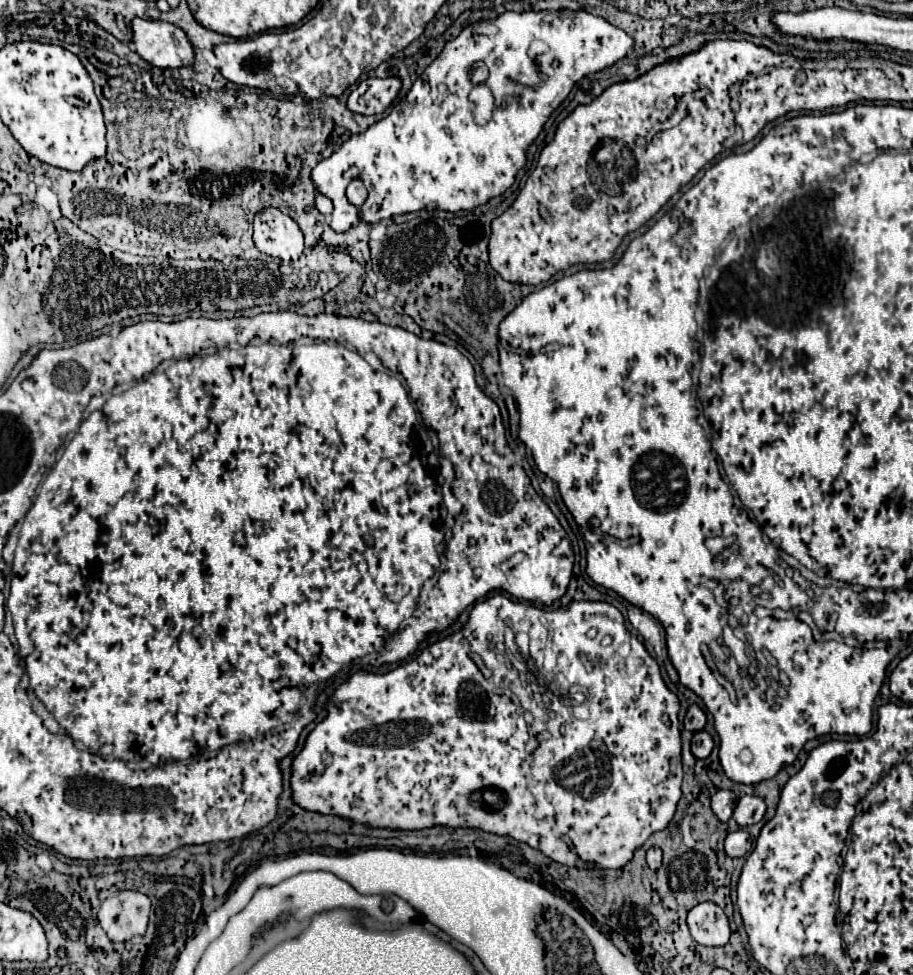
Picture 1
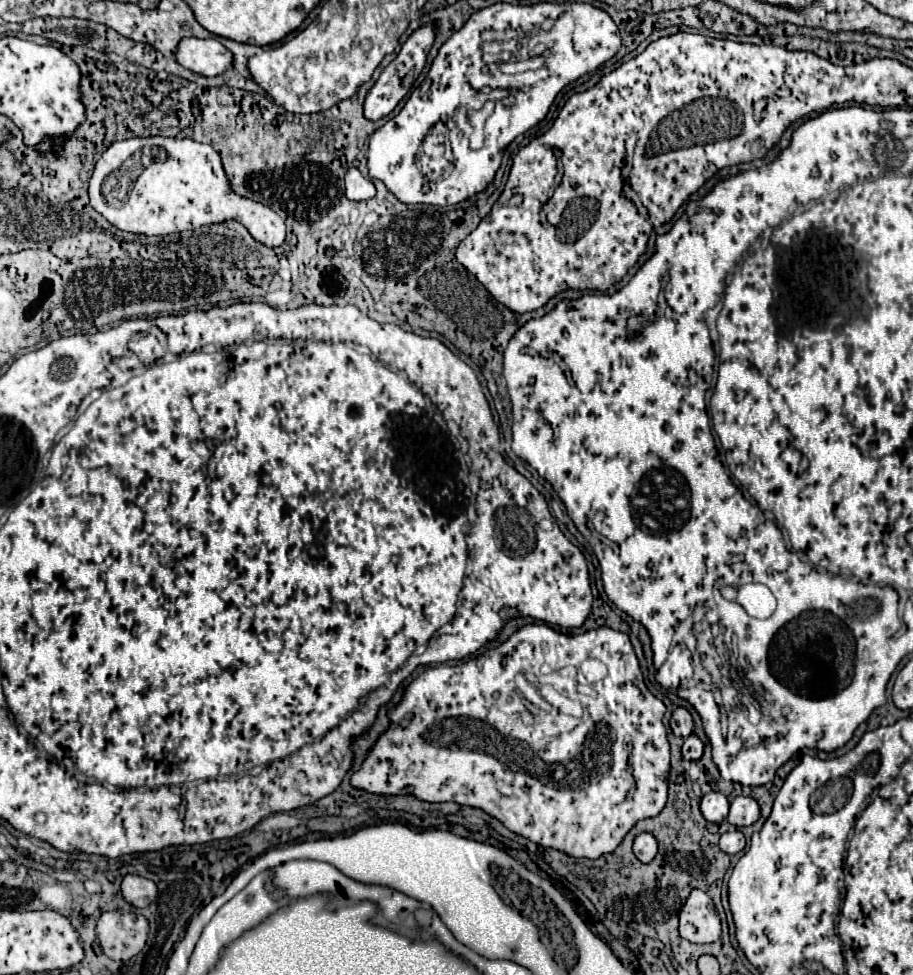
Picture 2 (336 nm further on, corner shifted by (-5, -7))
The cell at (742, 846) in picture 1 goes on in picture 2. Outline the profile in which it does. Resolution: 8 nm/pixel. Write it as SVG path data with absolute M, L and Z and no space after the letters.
M740 830L726 832L726 834L722 834L722 838L720 838L720 850L726 852L726 854L730 854L730 856L742 852L744 846L746 846L746 838L744 838L744 834L742 834Z

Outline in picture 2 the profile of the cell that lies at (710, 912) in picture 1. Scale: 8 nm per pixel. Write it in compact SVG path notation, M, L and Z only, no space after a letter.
M694 890L680 912L680 936L694 944L712 944L720 934L722 924L714 902L702 890Z

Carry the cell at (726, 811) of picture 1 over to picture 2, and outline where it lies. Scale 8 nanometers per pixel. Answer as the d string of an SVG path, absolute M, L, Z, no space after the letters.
M710 792L702 796L700 810L708 822L722 822L728 816L728 808L730 808L730 802L720 792Z

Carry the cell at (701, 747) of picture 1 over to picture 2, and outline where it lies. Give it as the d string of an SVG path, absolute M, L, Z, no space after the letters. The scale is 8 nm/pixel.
M690 734L690 736L684 740L684 746L682 746L682 756L684 756L684 760L696 762L696 760L702 758L702 754L704 754L704 744L702 744L702 740L700 740L696 734Z

